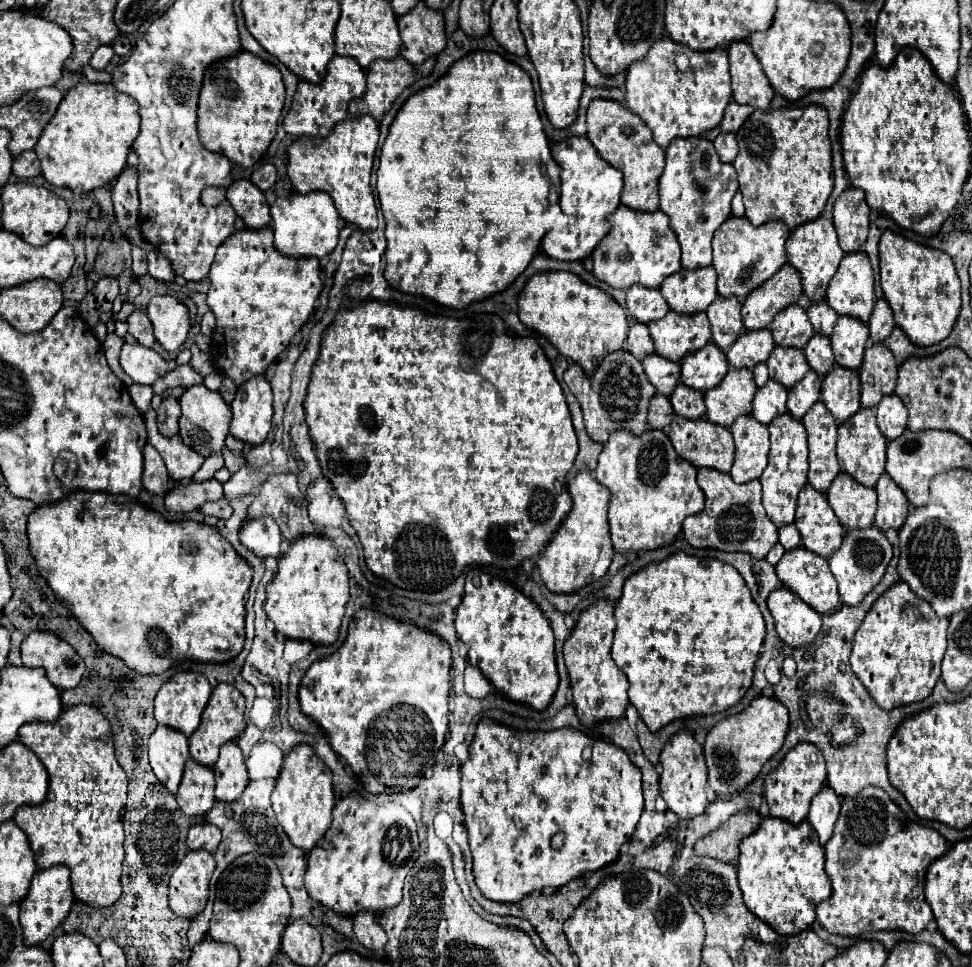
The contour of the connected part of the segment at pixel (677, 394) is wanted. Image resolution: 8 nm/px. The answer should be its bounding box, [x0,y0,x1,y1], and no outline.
[670,384,706,418]

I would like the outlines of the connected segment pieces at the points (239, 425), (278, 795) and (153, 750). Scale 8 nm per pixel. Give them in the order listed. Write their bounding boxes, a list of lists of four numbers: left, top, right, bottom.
[[230,376,272,446],[272,744,334,852],[148,726,190,794]]

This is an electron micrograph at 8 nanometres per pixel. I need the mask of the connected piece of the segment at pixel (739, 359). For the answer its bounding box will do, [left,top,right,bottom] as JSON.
[726,328,774,368]

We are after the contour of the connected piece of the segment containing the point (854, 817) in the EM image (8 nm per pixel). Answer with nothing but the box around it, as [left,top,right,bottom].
[816,788,946,936]

